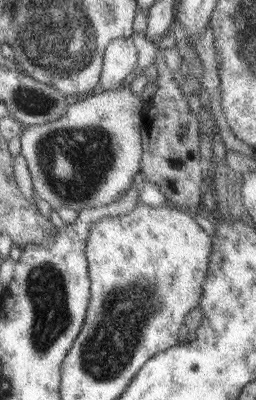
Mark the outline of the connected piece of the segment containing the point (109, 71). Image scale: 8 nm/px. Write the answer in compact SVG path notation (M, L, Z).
M132 38L116 39L105 50L99 86L110 91L119 86L138 66Z

